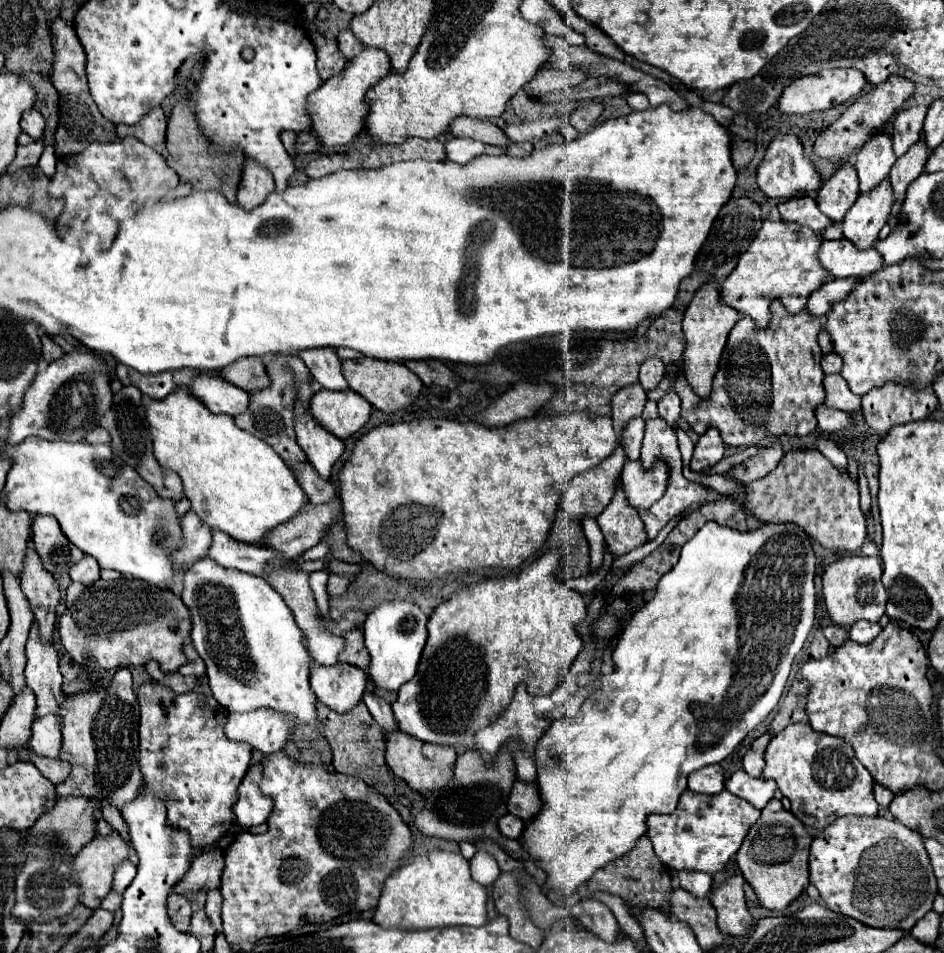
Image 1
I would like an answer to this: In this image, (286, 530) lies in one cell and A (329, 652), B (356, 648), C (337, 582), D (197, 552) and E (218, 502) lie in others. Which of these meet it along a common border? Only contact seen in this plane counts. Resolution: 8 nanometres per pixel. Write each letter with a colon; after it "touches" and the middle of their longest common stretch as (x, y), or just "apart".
A: touches (276, 549)
B: apart
C: apart
D: apart
E: touches (284, 523)

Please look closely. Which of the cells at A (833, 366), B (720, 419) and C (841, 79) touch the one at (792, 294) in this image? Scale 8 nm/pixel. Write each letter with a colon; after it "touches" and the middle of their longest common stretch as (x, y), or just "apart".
A: apart
B: touches (770, 313)
C: apart

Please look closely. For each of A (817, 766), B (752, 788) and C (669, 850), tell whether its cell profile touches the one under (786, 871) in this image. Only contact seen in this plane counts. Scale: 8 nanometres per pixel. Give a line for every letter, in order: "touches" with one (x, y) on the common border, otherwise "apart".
A: touches (798, 818)
B: touches (767, 803)
C: touches (747, 833)

